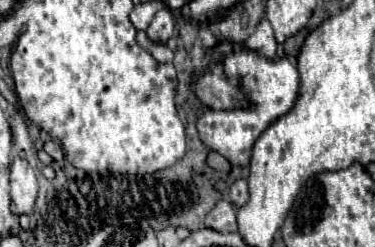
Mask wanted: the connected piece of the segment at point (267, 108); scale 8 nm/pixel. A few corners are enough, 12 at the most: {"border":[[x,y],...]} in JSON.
{"border":[[259,51],[225,59],[249,111],[205,111],[201,141],[247,167],[257,137],[295,105],[299,73]]}

